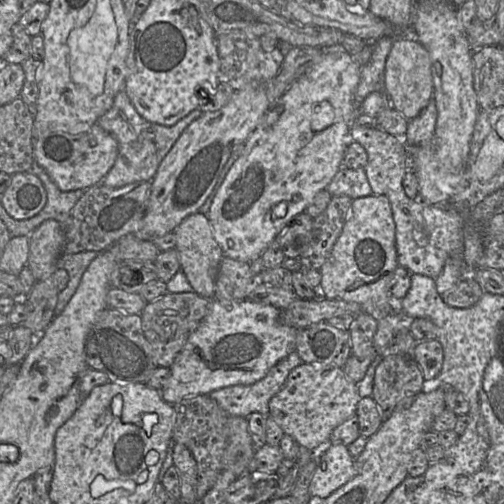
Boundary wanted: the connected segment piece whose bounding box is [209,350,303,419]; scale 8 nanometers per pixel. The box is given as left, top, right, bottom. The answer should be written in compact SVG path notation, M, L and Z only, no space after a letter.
M295 350L287 357L274 365L261 380L251 385L233 385L209 393L218 405L231 416L248 417L253 412L262 414L266 419L269 417L269 401L284 386L290 372L302 362L298 352Z

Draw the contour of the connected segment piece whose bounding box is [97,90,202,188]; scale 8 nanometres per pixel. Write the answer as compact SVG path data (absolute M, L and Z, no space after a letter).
M124 90L120 91L115 96L111 109L97 121L97 124L112 135L118 143L116 161L102 179L101 184L111 188L120 188L135 182L152 181L161 162L177 142L180 135L201 114L202 111L199 108L195 109L173 126L150 123L138 114L126 92Z

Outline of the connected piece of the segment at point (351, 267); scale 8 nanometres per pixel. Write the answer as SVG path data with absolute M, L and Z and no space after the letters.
M370 195L352 200L350 213L341 234L319 269L320 294L327 299L355 302L374 316L398 309L388 294L387 284L398 267L395 223L389 200L384 195Z

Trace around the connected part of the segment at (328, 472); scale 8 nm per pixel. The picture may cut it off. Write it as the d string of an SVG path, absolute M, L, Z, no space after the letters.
M332 444L320 457L312 460L317 465L309 485L311 497L318 496L324 500L355 476L355 459L344 445Z

